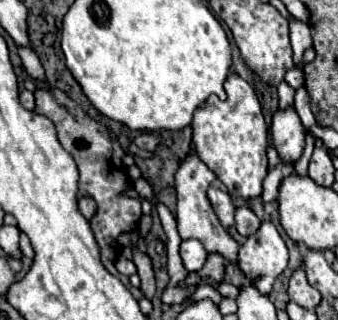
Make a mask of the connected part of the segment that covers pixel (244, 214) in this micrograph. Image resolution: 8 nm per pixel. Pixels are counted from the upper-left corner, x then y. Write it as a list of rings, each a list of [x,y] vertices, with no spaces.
[[[239,207],[235,211],[235,227],[237,227],[239,235],[249,237],[259,229],[259,225],[261,225],[261,219],[249,207]]]

